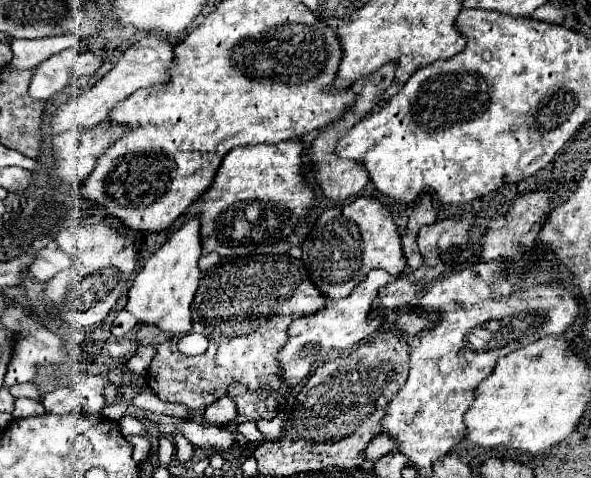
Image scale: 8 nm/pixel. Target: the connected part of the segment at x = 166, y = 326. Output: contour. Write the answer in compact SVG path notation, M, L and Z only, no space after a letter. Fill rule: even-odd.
M188 220L178 232L174 232L168 242L162 244L142 266L138 276L134 278L128 290L128 304L126 310L140 322L152 324L162 332L184 336L192 330L192 314L190 304L200 284L200 268L198 260L202 256L200 244L200 222Z

